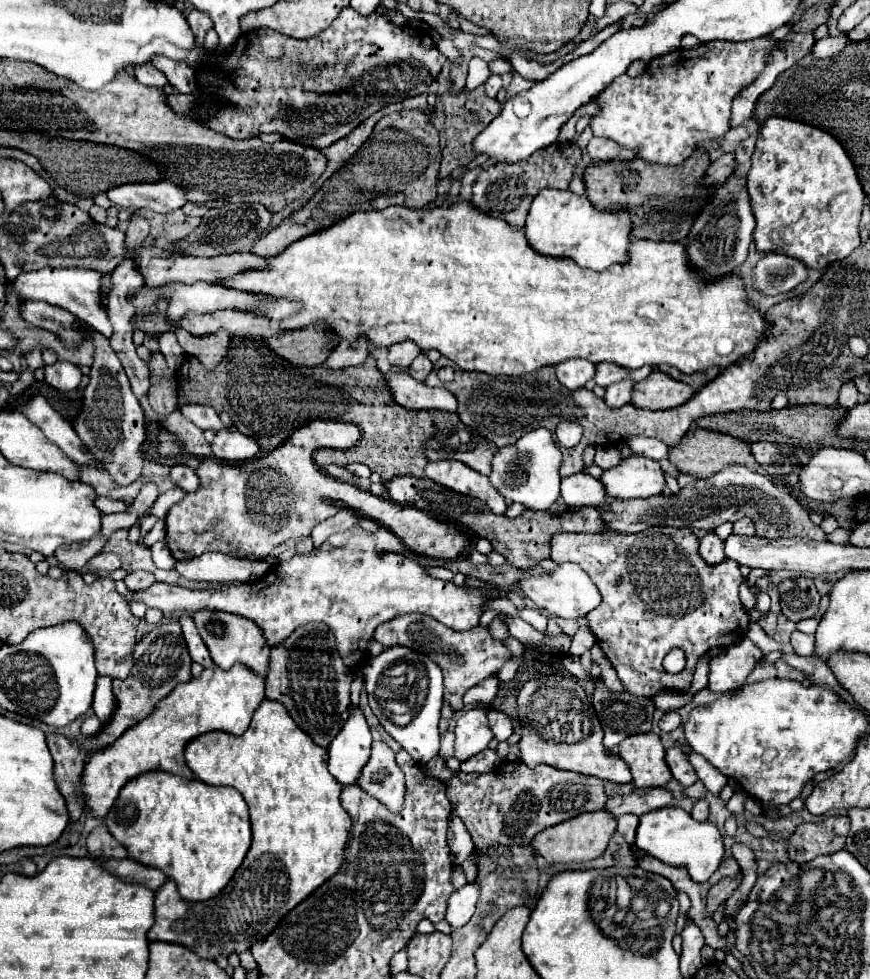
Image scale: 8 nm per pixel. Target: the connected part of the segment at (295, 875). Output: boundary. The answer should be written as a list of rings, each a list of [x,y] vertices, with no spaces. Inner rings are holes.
[[[264,699],[254,711],[250,727],[244,735],[232,735],[226,731],[210,731],[194,737],[186,749],[184,757],[188,767],[198,779],[208,785],[224,785],[240,791],[250,807],[252,821],[252,847],[244,863],[234,873],[228,887],[214,899],[206,903],[188,903],[180,899],[172,879],[162,883],[162,889],[154,893],[154,925],[148,931],[148,941],[170,941],[192,947],[200,957],[216,959],[218,955],[242,953],[252,947],[256,939],[266,937],[280,919],[294,909],[302,899],[306,899],[316,887],[330,879],[344,861],[344,847],[350,833],[350,815],[340,805],[342,785],[330,777],[326,769],[328,751],[314,745],[286,713],[284,705]]]

